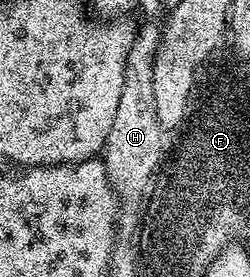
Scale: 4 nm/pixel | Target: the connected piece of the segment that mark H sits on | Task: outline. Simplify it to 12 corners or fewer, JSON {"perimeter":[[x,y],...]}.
{"perimeter":[[161,26],[137,30],[102,160],[127,206],[164,157],[152,69]]}

